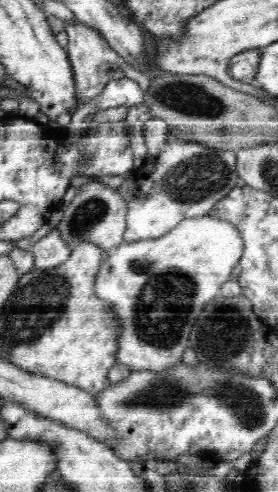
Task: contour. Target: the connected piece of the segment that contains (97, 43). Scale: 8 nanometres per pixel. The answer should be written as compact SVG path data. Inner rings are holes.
M76 18L75 24L67 24L65 31L68 34L67 44L68 56L71 59L74 70L76 92L82 98L82 105L88 105L94 97L98 97L110 81L126 77L140 77L135 69L128 66L128 63L111 48L109 42L92 26L84 24Z

